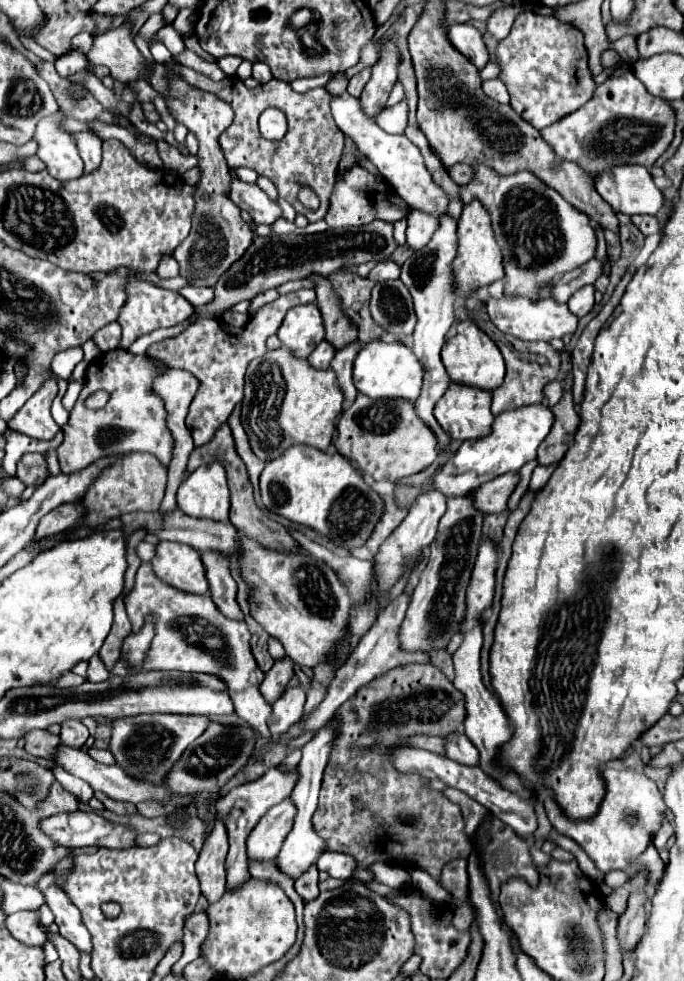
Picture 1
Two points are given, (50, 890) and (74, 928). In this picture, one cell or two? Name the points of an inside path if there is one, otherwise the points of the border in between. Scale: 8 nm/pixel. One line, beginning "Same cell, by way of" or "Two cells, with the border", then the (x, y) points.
Same cell, by way of (58, 910)

